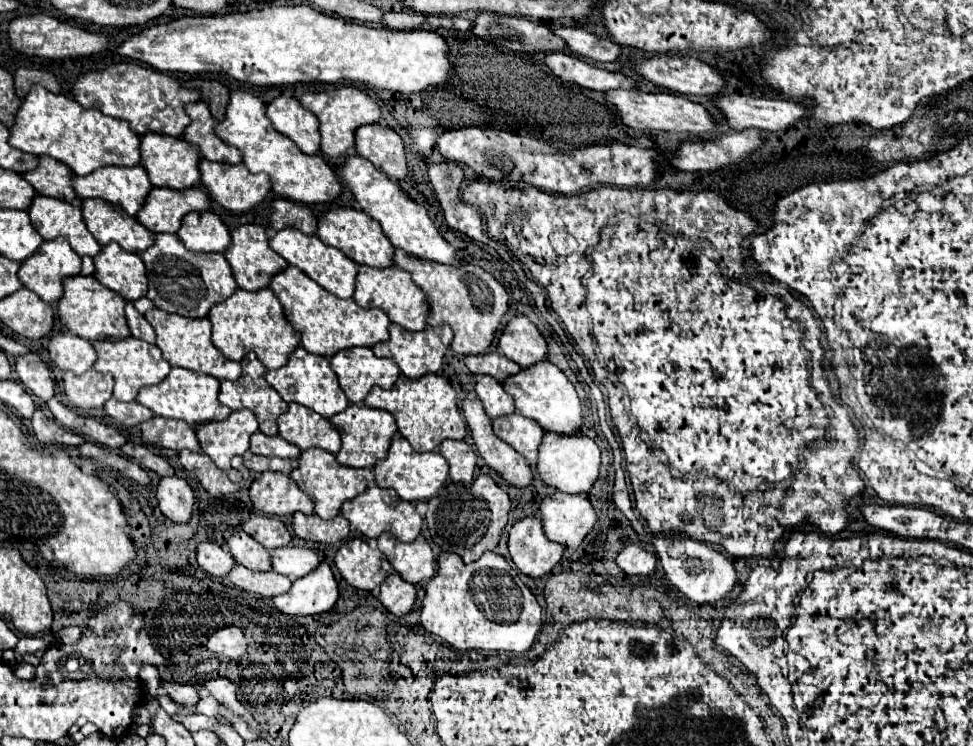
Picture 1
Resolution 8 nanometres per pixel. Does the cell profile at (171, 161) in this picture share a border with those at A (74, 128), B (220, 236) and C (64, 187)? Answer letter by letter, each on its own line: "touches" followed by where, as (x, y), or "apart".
A: touches (140, 150)
B: apart
C: apart

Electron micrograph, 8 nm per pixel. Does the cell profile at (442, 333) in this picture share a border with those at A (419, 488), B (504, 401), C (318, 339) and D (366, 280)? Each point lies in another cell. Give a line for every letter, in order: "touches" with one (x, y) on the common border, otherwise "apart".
A: apart
B: apart
C: touches (387, 339)
D: touches (409, 329)

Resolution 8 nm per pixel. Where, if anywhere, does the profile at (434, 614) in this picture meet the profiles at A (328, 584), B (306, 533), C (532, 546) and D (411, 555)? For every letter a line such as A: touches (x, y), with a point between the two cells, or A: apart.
A: apart
B: apart
C: touches (519, 569)
D: touches (435, 571)

